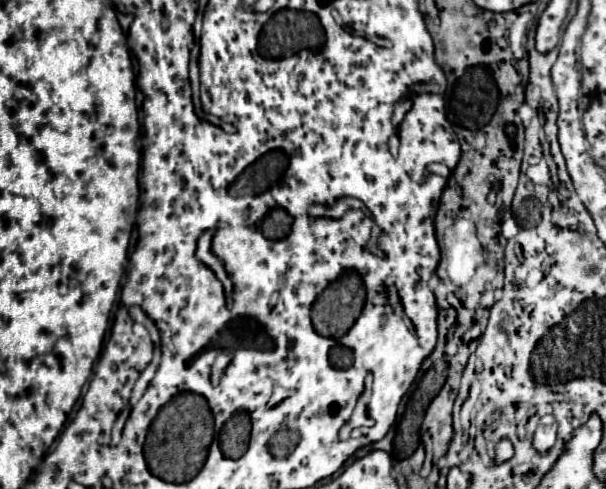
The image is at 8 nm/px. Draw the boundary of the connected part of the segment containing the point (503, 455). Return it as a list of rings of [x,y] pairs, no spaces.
[[[502,439],[495,448],[495,461],[497,464],[504,463],[510,459],[510,444],[508,439]]]

